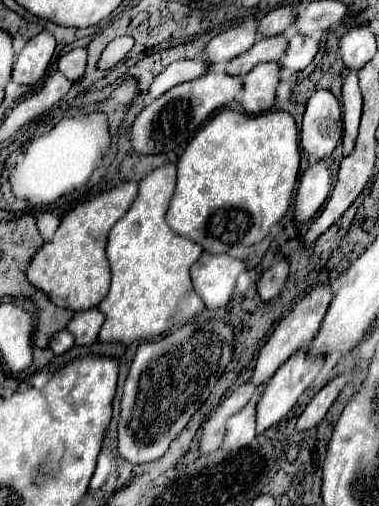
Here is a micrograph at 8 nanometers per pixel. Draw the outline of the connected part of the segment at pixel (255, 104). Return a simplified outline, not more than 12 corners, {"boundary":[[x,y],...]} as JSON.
{"boundary":[[278,63],[244,75],[242,107],[262,113],[274,105]]}

